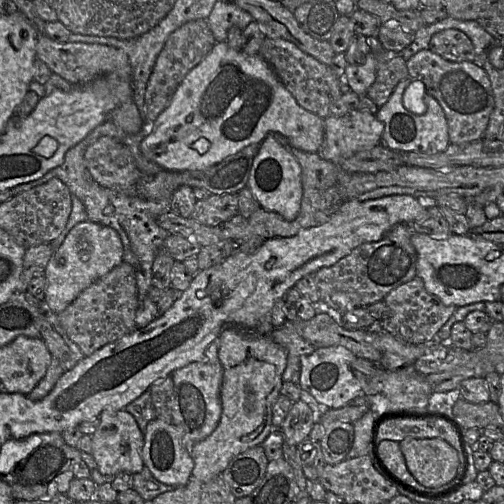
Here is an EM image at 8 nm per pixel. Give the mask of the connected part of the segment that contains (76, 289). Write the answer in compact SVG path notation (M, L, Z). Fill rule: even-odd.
M90 221L77 224L54 252L44 270L47 279L46 310L55 314L64 311L82 291L120 265L123 253L123 244L116 230Z

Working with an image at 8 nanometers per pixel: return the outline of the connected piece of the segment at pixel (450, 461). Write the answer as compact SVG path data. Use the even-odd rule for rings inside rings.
M405 438L399 442L407 467L426 490L444 493L459 482L463 458L441 438Z

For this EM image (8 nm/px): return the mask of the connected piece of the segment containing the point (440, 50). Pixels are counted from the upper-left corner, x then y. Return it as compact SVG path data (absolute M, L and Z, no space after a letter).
M446 29L435 33L429 49L453 62L478 62L471 39L461 30Z

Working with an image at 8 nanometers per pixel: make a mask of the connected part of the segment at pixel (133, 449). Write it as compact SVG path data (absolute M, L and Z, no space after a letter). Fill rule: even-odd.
M108 409L99 415L100 424L92 437L91 455L97 469L104 475L115 476L119 473L135 474L145 467L142 449L144 436L136 419L125 409Z

